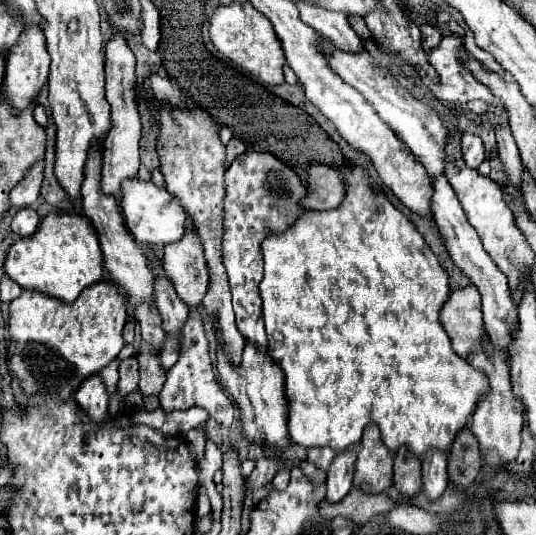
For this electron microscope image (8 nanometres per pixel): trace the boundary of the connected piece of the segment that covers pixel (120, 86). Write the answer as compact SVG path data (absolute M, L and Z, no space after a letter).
M111 36L111 42L105 50L105 88L107 102L111 106L113 126L109 136L105 138L103 150L103 190L107 194L115 194L121 200L121 182L125 178L137 176L139 168L139 140L141 140L141 116L135 102L135 56L127 46L127 40L121 36Z

